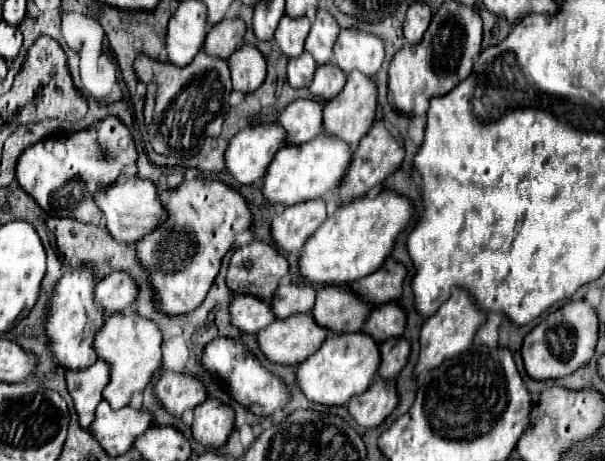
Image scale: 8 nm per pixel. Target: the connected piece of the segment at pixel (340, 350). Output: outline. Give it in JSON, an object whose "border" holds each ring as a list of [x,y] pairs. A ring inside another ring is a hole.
{"border":[[[341,333],[341,337],[327,337],[317,353],[307,357],[297,367],[297,387],[299,391],[317,405],[337,407],[345,405],[353,395],[359,395],[373,381],[373,369],[377,369],[377,349],[369,337],[359,337],[359,333]]]}

